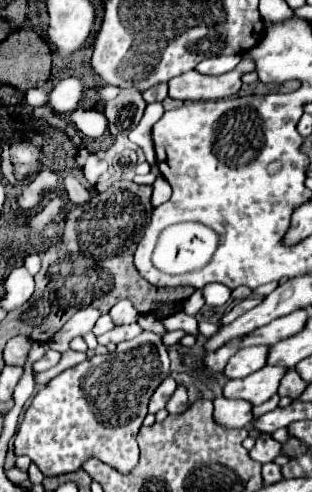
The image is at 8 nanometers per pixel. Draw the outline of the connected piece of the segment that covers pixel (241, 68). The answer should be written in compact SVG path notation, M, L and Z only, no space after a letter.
M242 59L236 69L224 75L202 75L198 71L188 71L168 81L172 99L190 99L190 101L216 101L232 97L242 87L242 73L254 71L250 59Z

